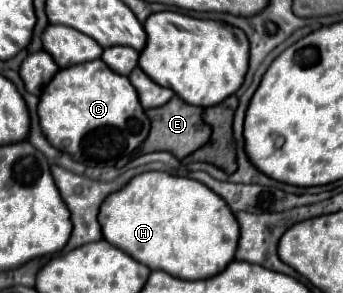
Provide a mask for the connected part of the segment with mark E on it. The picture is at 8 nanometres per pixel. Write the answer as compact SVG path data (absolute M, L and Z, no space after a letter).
M173 96L165 106L145 110L145 114L151 120L151 130L149 130L147 140L141 144L141 148L137 152L139 154L147 154L147 152L165 150L165 152L171 152L179 160L189 156L191 152L201 148L209 140L209 136L211 136L211 128L201 120L201 112L203 112L201 108L189 106L179 96Z

